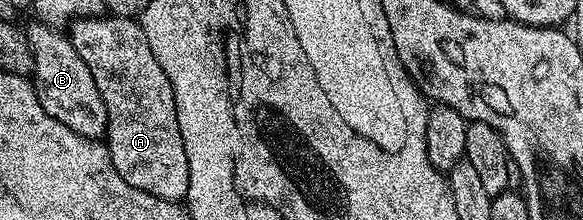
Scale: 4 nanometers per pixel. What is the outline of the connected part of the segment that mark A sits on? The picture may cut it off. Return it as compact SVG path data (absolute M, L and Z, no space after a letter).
M88 16L73 21L68 38L75 50L79 50L79 58L87 62L87 70L91 70L95 86L99 86L103 106L107 106L107 147L119 178L135 186L135 190L143 190L155 198L184 201L185 195L189 193L189 163L187 150L183 146L183 134L177 121L175 98L171 82L167 74L163 74L163 66L159 66L155 54L151 54L151 46L147 46L147 34L143 34L140 23L128 16Z

